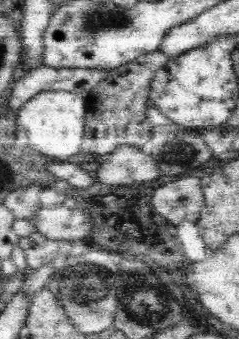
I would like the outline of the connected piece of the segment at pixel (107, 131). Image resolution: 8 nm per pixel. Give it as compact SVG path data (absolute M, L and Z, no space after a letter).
M161 50L146 53L136 60L124 63L121 67L111 69L95 88L86 93L87 125L82 152L107 154L107 152L113 152L118 146L128 144L143 146L149 140L153 126L147 121L145 111L150 104L150 86L155 73L172 58Z

